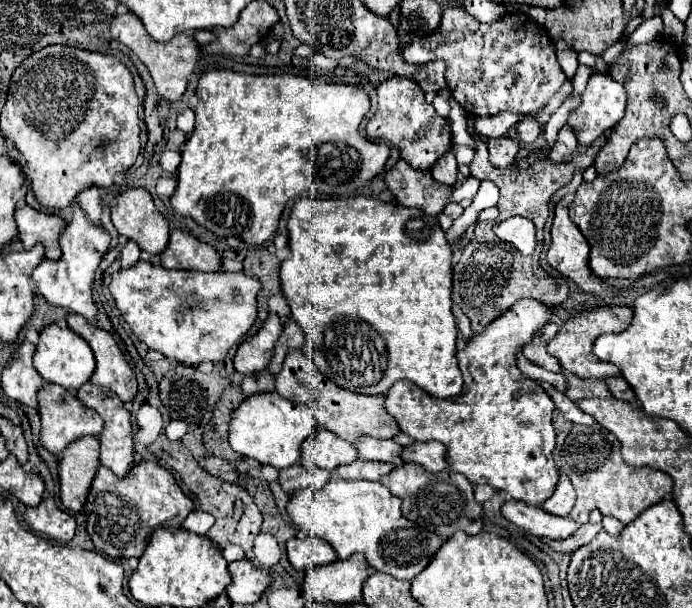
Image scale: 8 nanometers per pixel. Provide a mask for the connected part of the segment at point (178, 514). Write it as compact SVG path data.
M136 462L126 478L118 478L106 466L100 466L84 504L86 532L96 550L110 558L140 558L156 528L180 528L192 508L192 500L180 490L174 476L156 462Z

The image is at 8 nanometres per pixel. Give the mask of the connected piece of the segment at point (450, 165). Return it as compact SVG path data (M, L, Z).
M448 150L448 154L444 154L444 158L438 160L430 172L432 172L432 178L434 178L438 184L444 184L444 186L448 186L448 188L454 188L456 176L458 176L454 152Z

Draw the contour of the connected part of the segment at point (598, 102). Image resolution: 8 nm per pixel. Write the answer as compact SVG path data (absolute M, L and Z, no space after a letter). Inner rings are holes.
M594 74L590 78L586 90L584 90L582 106L570 114L568 124L576 130L578 142L584 148L584 146L590 146L606 130L612 130L622 120L624 110L626 110L626 90L624 90L624 86L614 82L610 78L610 74Z

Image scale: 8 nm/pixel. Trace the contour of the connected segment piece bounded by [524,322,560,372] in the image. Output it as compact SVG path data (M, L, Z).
M548 322L542 330L538 330L538 334L534 334L534 338L524 346L524 356L534 362L536 366L542 366L546 370L552 370L552 372L558 372L560 370L560 362L548 354L546 350L546 344L556 336L556 332L560 330L558 324L554 322Z

